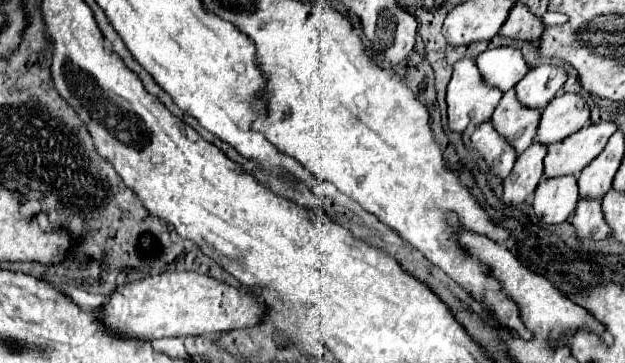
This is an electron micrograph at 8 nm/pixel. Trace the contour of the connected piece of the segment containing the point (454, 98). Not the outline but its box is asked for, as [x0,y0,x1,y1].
[447,58,503,132]

